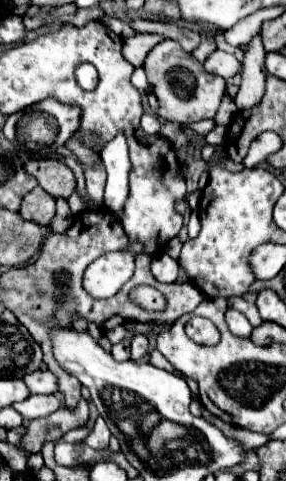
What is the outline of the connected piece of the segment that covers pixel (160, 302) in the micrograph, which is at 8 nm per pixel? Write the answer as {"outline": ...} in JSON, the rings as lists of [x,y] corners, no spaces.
{"outline":[[[139,287],[139,305],[149,311],[163,311],[165,299],[153,287]]]}

